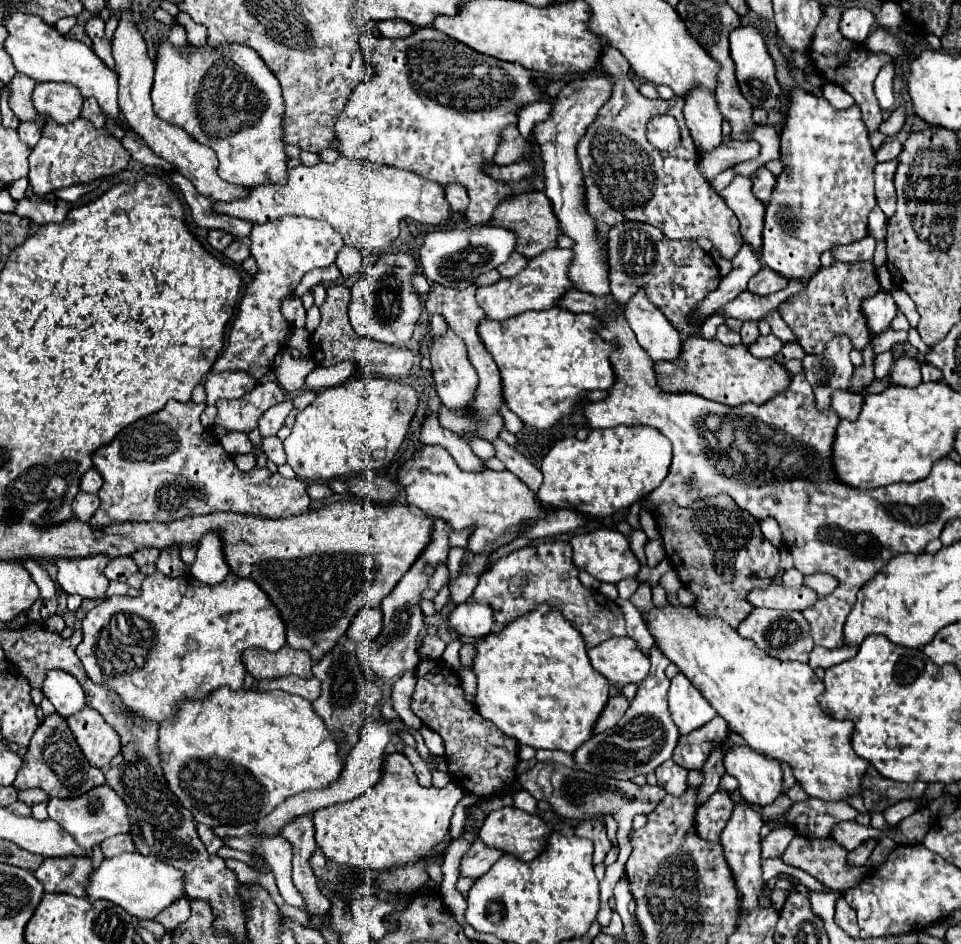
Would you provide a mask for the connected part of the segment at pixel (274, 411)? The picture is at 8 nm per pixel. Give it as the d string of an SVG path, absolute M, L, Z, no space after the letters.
M282 401L274 407L270 407L258 421L258 429L262 433L262 437L272 437L278 433L278 429L284 425L284 419L288 417L292 409L292 401Z

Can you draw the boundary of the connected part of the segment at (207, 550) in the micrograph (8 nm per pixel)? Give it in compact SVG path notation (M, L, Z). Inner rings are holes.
M216 531L204 533L204 539L198 541L198 553L194 563L190 565L190 573L206 585L218 585L224 581L228 571L230 567L222 553L220 535Z

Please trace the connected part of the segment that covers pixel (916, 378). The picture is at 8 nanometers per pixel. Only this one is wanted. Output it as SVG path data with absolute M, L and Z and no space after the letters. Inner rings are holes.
M900 357L896 359L890 379L894 385L904 385L904 387L916 387L918 383L922 383L920 377L920 363L914 357Z

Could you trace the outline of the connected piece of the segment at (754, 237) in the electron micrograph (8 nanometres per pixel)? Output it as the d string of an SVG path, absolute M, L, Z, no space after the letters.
M734 177L734 181L720 193L726 205L740 221L740 233L746 245L760 251L764 229L764 205L752 197L752 183L748 177Z

